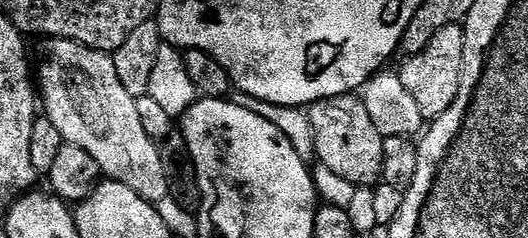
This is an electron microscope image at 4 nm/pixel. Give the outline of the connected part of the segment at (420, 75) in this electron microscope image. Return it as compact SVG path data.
M449 25L444 27L444 31L436 31L432 38L432 43L424 47L416 55L406 57L406 66L400 69L400 76L404 87L408 87L408 92L412 94L412 99L416 99L416 104L420 106L423 118L433 119L444 115L448 107L456 103L456 99L461 97L464 88L462 85L462 68L464 67L464 29L462 25Z

